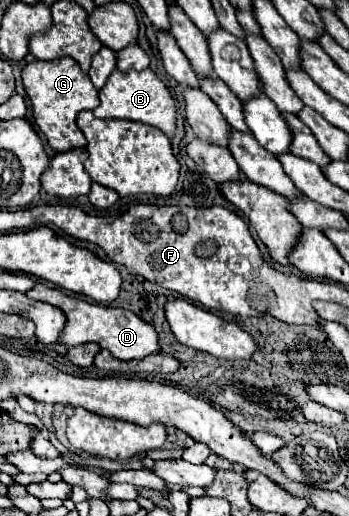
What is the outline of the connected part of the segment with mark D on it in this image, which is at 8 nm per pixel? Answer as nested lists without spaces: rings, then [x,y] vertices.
[[[41,282],[33,290],[29,290],[27,296],[31,300],[39,300],[39,302],[47,302],[51,306],[57,306],[65,314],[67,322],[65,322],[65,328],[61,330],[59,344],[79,346],[79,344],[95,342],[101,348],[109,350],[119,360],[135,360],[135,358],[143,358],[143,356],[159,352],[155,328],[151,324],[143,322],[139,316],[135,316],[129,310],[105,308],[101,304],[91,304],[91,302],[85,302],[85,300],[79,300],[79,298],[71,298],[57,288],[47,288]]]

